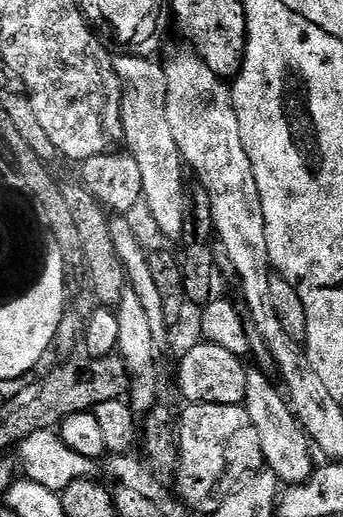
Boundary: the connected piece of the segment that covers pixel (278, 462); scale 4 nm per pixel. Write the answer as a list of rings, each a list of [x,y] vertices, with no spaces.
[[[247,369],[244,405],[248,416],[252,416],[252,424],[256,424],[256,446],[257,449],[262,449],[262,454],[266,457],[265,465],[275,474],[279,483],[299,486],[309,480],[316,469],[316,461],[314,462],[313,456],[310,455],[312,443],[302,425],[298,423],[298,416],[291,410],[285,393],[275,386],[260,371]]]

